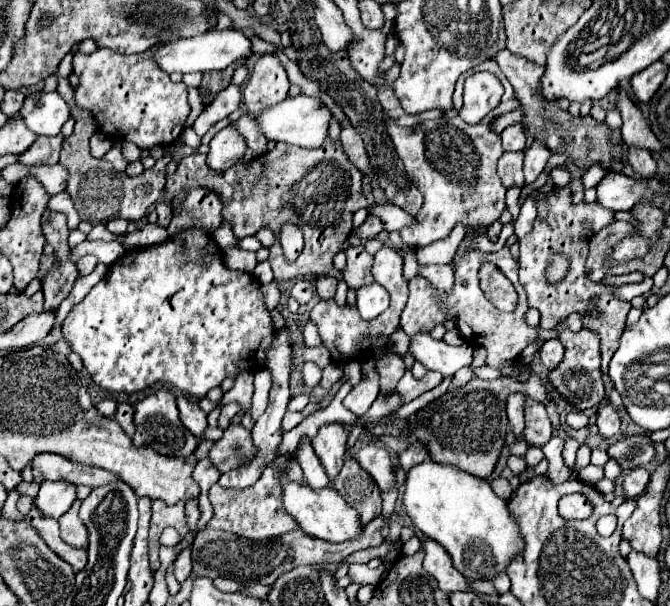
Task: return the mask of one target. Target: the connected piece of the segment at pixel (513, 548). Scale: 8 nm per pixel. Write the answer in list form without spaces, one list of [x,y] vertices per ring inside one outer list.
[[[424,459],[406,473],[404,509],[414,527],[440,543],[454,561],[454,567],[470,581],[492,579],[522,551],[524,541],[506,507],[486,479],[474,477],[452,465]]]

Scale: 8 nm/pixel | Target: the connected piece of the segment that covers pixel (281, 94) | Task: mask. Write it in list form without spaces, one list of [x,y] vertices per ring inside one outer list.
[[[262,55],[244,87],[244,109],[250,115],[260,113],[288,97],[288,75],[276,55]]]

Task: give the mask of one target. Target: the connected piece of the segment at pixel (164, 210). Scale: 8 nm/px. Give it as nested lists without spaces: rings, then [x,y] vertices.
[[[158,201],[156,203],[156,213],[158,213],[158,225],[160,227],[168,227],[170,219],[172,219],[172,207],[164,201]]]

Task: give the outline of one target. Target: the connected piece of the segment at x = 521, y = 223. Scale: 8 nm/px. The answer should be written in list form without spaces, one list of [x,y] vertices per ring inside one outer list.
[[[526,199],[526,201],[522,203],[522,211],[520,211],[518,219],[514,221],[514,235],[516,235],[518,239],[522,239],[528,231],[532,231],[534,219],[536,219],[536,203],[534,203],[534,199],[530,199],[530,201]]]

